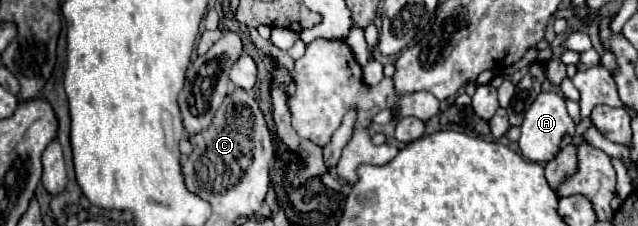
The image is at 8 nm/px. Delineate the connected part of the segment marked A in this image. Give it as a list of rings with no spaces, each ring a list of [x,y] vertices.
[[[542,92],[536,102],[530,106],[530,110],[526,112],[524,116],[524,124],[520,126],[522,128],[522,136],[520,136],[520,150],[522,150],[522,156],[532,160],[532,162],[540,162],[540,164],[546,164],[550,160],[554,160],[554,156],[560,152],[560,142],[562,138],[568,134],[572,136],[574,130],[576,130],[576,124],[574,120],[568,116],[566,112],[566,102],[554,94],[554,92]]]

